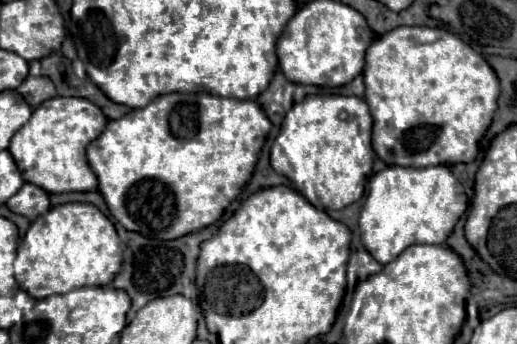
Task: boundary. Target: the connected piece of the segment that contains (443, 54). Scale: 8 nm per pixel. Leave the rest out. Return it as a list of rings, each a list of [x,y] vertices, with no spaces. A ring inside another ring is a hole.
[[[399,26],[383,36],[379,36],[369,48],[365,56],[365,102],[369,104],[371,116],[373,116],[373,150],[385,164],[395,164],[395,166],[413,166],[413,168],[427,168],[427,166],[451,166],[457,162],[473,162],[477,152],[479,152],[479,140],[487,132],[487,128],[493,122],[493,114],[497,110],[497,98],[499,98],[499,80],[493,72],[493,68],[487,64],[487,60],[477,54],[469,44],[465,44],[461,38],[455,34],[441,30],[441,28],[427,28],[427,26]]]

